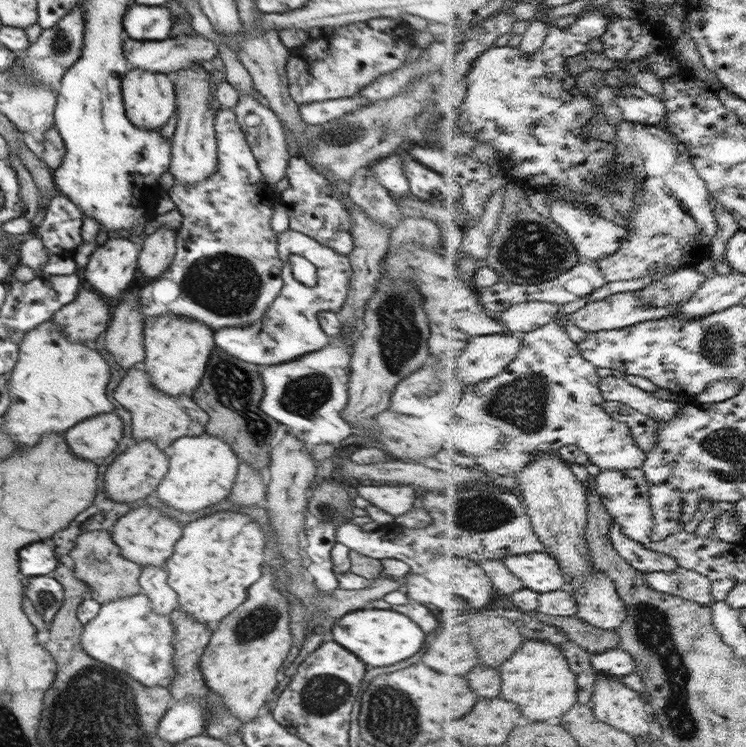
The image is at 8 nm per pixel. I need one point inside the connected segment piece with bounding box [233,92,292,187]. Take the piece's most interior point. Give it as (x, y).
(263, 130)

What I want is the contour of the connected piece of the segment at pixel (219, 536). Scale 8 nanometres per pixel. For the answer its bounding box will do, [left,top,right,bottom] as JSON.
[164,509,267,626]

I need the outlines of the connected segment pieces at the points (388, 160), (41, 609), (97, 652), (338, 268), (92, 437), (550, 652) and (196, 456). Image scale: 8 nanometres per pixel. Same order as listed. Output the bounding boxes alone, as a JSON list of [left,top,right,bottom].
[[374,155,410,196],[23,575,64,627],[81,594,176,688],[214,229,352,364],[66,409,125,460],[502,639,578,720],[155,432,240,514]]

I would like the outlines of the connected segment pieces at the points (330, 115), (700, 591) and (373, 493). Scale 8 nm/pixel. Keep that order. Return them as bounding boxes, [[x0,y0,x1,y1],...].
[[298,95,370,126],[646,570,715,605],[355,485,420,517]]

